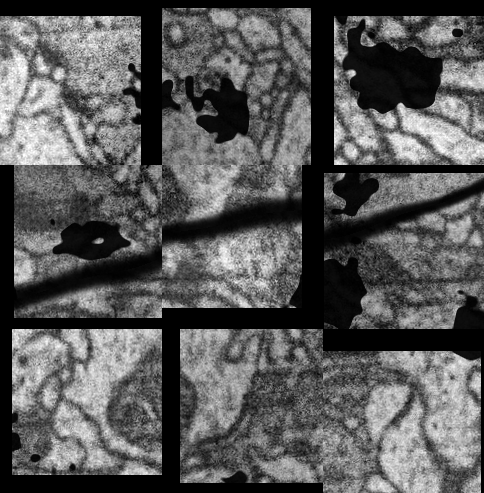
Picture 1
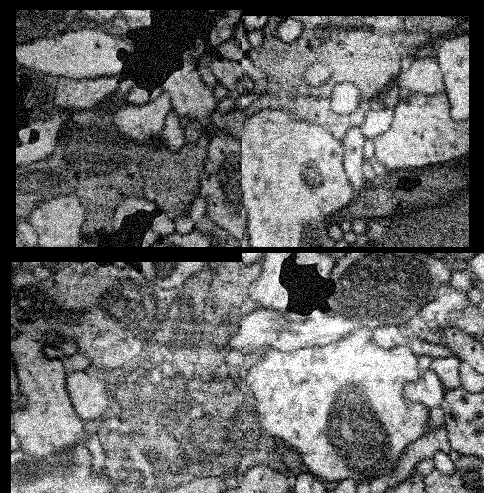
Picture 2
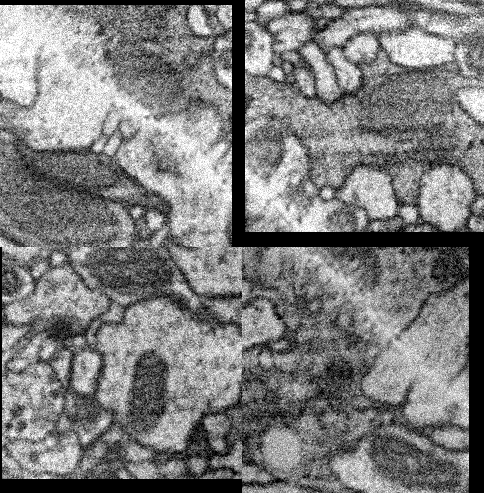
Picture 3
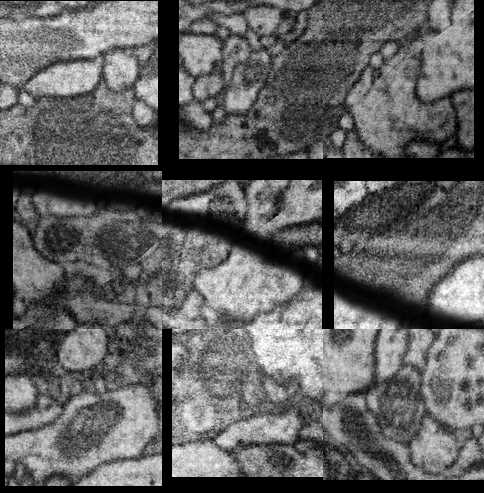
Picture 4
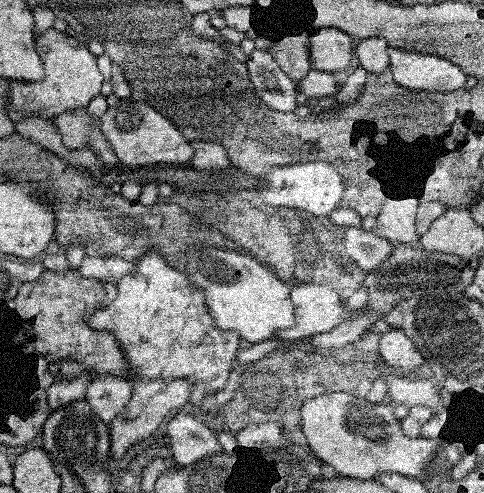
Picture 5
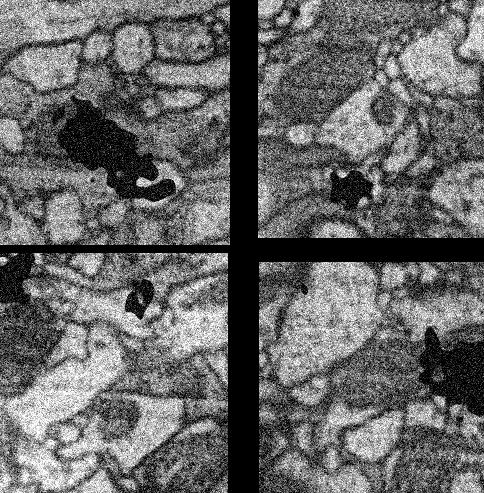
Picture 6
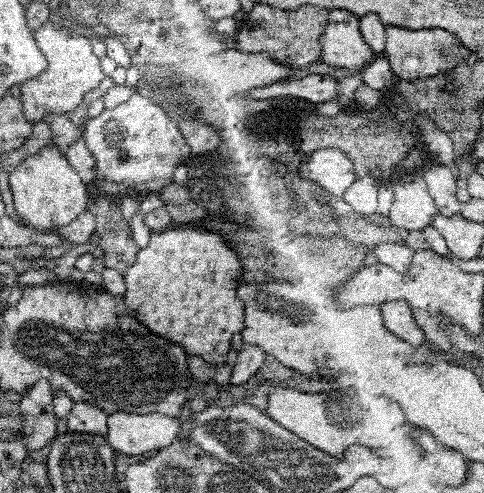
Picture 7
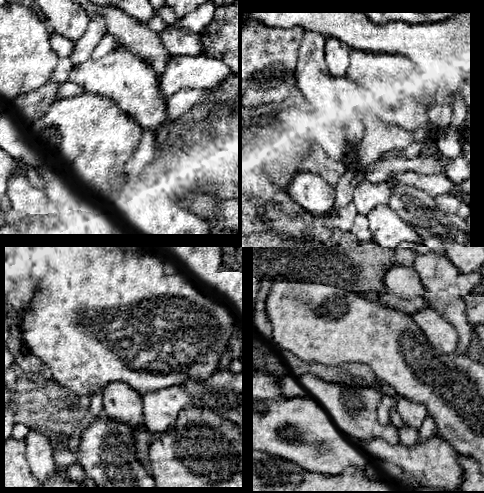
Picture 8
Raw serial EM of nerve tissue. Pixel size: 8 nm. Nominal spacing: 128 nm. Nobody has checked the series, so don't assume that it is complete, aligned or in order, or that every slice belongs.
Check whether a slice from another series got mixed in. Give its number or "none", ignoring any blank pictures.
none

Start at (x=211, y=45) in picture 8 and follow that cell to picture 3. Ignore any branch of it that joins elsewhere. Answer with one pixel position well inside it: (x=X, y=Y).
(x=303, y=75)

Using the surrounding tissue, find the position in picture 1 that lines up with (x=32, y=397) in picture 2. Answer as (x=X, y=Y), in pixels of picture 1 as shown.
(x=439, y=393)

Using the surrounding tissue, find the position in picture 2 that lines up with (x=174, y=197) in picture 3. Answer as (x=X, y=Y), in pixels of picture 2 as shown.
(x=305, y=208)

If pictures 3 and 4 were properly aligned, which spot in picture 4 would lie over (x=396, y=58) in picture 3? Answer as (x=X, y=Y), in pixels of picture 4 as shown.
(x=87, y=89)

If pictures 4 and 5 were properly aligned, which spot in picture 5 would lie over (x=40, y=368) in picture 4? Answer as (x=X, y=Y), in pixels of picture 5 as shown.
(x=438, y=385)

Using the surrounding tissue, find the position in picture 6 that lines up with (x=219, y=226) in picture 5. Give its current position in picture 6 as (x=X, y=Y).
(x=280, y=217)

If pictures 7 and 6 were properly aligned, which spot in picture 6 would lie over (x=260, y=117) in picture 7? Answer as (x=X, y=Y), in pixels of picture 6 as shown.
(x=205, y=124)

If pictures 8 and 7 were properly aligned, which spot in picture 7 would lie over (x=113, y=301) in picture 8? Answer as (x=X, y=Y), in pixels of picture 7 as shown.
(x=78, y=330)

